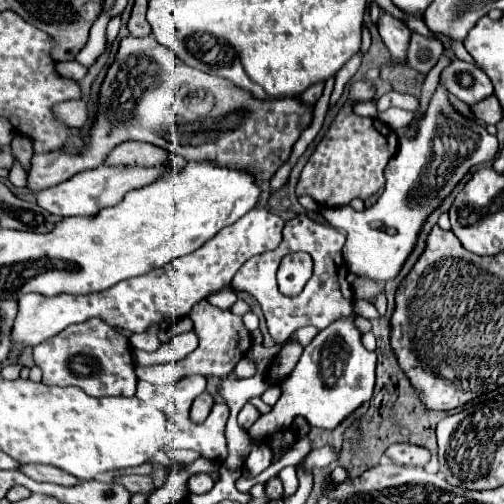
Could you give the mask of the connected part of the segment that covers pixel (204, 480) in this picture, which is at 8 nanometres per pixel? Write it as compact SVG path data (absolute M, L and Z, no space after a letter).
M196 473L188 479L188 491L194 495L204 495L214 487L214 479L206 473Z

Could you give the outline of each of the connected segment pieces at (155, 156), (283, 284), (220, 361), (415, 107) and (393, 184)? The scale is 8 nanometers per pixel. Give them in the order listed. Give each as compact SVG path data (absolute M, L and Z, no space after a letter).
M124 141L106 157L106 165L142 165L142 167L156 167L168 163L170 153L162 147L144 141Z
M290 253L282 259L278 269L278 287L284 295L298 293L288 291L288 287L304 287L312 275L312 257L308 253Z
M202 299L192 307L190 319L194 321L194 333L200 339L198 347L188 357L184 357L182 361L176 361L176 363L136 367L138 379L148 381L152 385L170 385L170 383L176 383L178 379L182 379L184 375L198 373L198 371L200 371L200 375L222 377L222 375L228 375L236 367L236 363L244 357L244 353L250 349L250 333L242 325L240 317L230 313L228 309L218 309L208 303L206 299Z
M388 91L386 95L382 95L376 103L378 111L386 111L390 107L398 107L412 112L417 112L420 108L420 103L416 97L412 97L410 93L400 93L400 91Z
M438 81L422 117L410 121L408 127L414 129L414 137L400 135L398 151L390 161L390 171L386 171L386 187L372 207L364 211L348 211L348 207L322 209L324 219L332 227L346 231L342 255L348 271L362 279L394 279L414 251L428 215L452 195L454 187L474 165L492 161L498 151L496 137L484 125L466 119L452 107L442 81Z

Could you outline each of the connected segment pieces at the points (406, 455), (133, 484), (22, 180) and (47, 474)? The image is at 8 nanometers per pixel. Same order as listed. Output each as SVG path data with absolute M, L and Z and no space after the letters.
M396 443L386 449L386 457L398 465L420 465L424 467L430 461L430 451L418 445Z
M118 475L114 477L114 483L124 485L132 495L154 491L154 481L150 475Z
M16 161L14 167L10 169L10 175L8 175L10 183L16 185L16 187L24 187L26 185L26 171L20 167L20 163Z
M22 465L20 471L24 471L30 479L38 483L58 483L64 487L74 487L80 483L74 475L68 475L66 471L60 471L58 467L46 467L46 465Z

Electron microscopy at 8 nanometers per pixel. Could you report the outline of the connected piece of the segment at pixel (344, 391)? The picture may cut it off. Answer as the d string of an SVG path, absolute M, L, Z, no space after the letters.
M356 315L340 317L326 329L318 331L312 343L304 349L294 371L282 383L282 397L278 403L270 413L260 415L260 419L248 429L254 441L262 441L274 431L290 427L296 415L306 417L306 421L316 427L334 429L344 417L372 397L376 353L364 349L360 341L362 333L354 325L354 319Z

